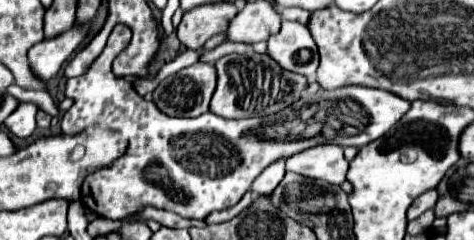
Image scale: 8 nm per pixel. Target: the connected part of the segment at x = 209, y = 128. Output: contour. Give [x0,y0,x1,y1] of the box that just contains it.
[60,24,410,220]

